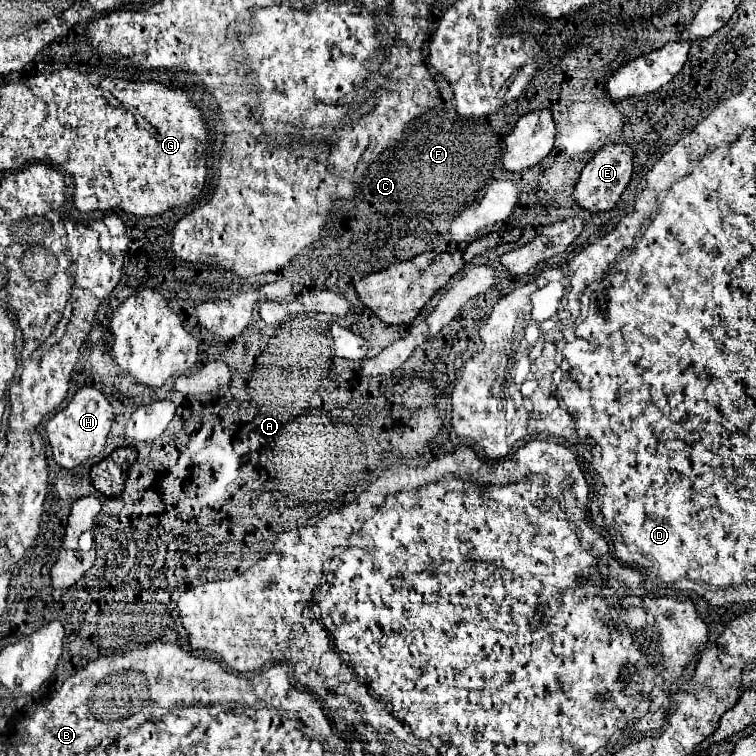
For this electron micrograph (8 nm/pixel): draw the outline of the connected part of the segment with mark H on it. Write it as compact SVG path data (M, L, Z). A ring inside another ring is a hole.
M81 388L75 392L71 402L59 410L51 420L47 420L45 430L53 450L53 458L61 468L75 468L91 456L97 456L105 446L109 428L113 420L113 408L107 398L95 388Z

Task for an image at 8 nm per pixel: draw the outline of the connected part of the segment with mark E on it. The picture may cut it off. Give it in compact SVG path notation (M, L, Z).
M605 144L595 152L595 156L587 162L587 166L581 172L581 178L577 182L577 188L573 192L573 198L579 206L591 210L591 212L601 212L601 210L611 210L619 196L623 194L625 186L631 180L633 172L633 158L635 158L635 148L629 144Z

